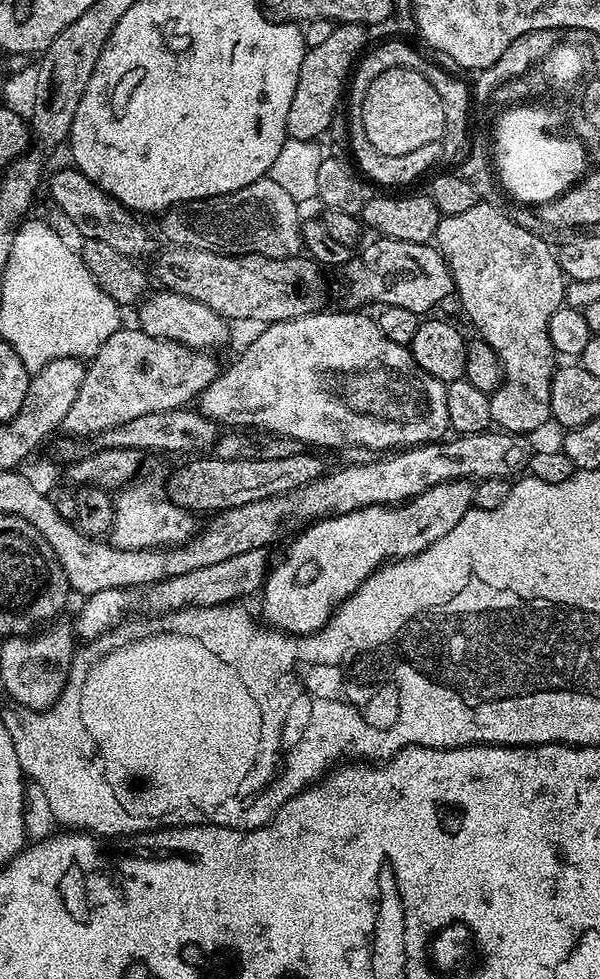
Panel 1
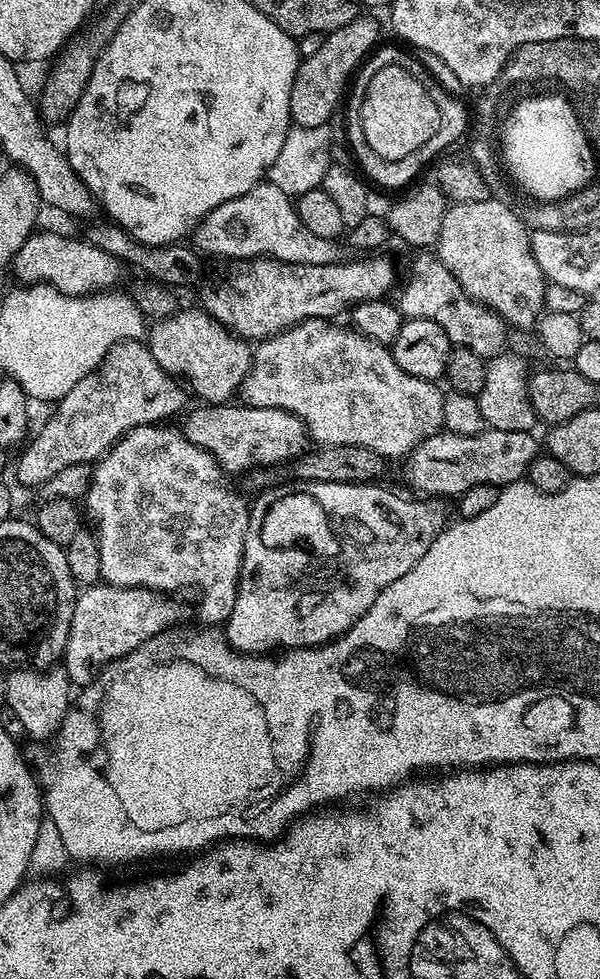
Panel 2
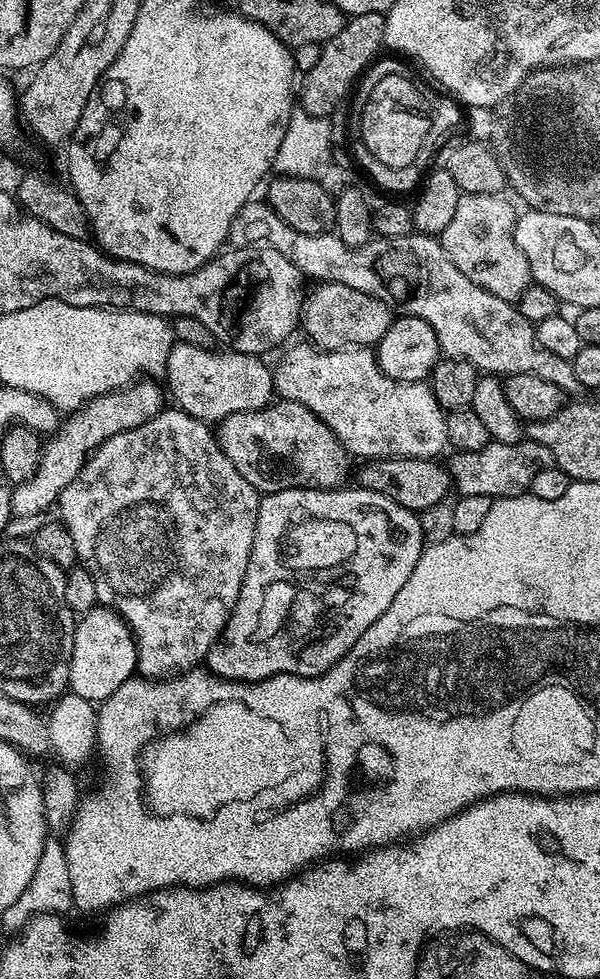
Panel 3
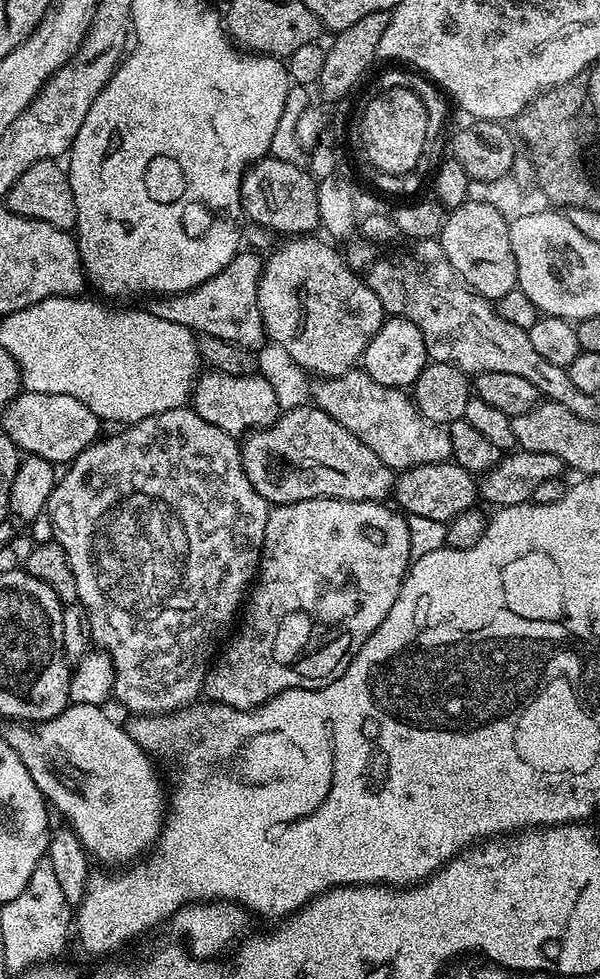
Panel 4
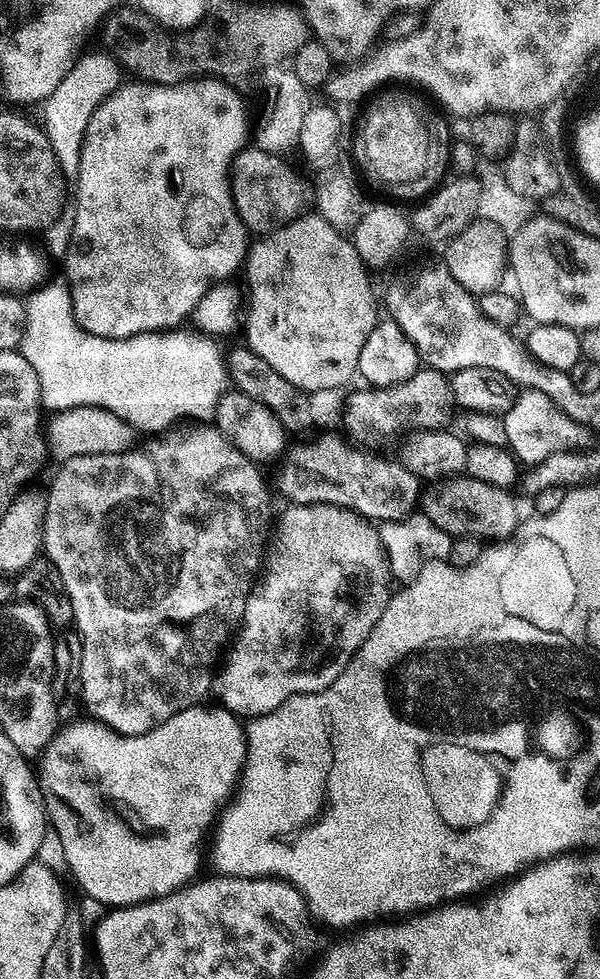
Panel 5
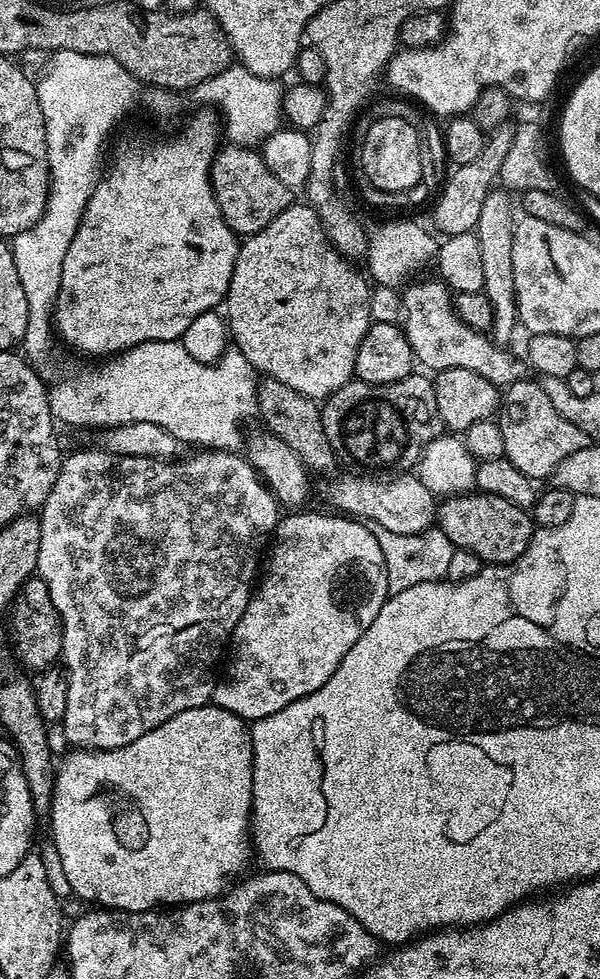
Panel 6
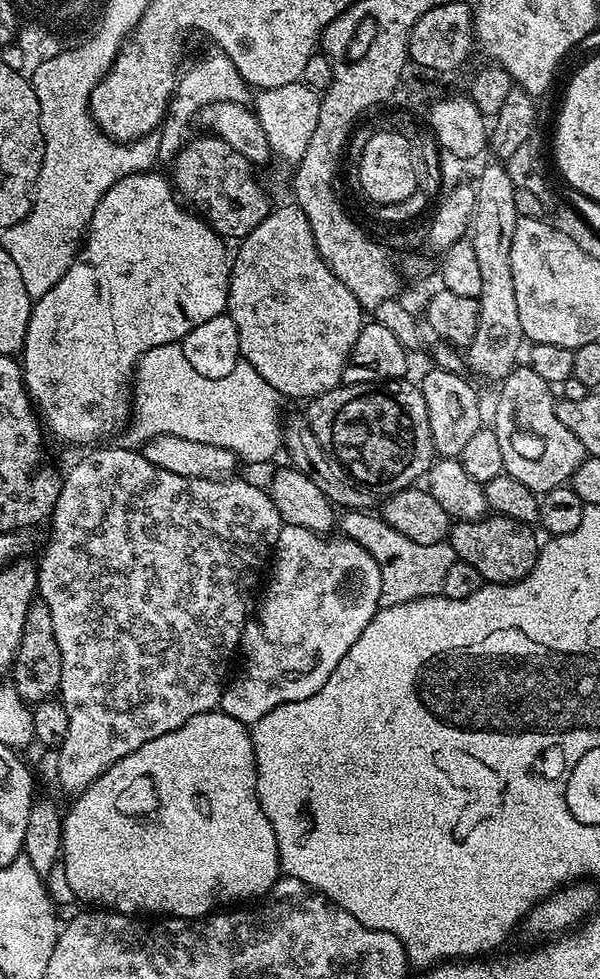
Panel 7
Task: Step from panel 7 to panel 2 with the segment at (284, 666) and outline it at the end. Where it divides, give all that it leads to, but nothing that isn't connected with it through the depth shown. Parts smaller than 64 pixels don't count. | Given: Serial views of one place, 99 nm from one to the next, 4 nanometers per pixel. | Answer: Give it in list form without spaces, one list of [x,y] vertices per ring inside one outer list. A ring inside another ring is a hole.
[[[303,482],[300,488],[292,488],[289,492],[284,492],[268,508],[267,495],[260,496],[250,508],[248,518],[248,533],[244,543],[244,560],[240,563],[240,583],[236,589],[236,601],[234,610],[228,616],[222,628],[222,635],[227,640],[230,647],[237,652],[247,652],[249,654],[272,654],[277,650],[291,650],[294,648],[318,648],[321,644],[330,644],[338,636],[342,636],[358,618],[362,618],[374,606],[378,594],[390,582],[398,582],[402,574],[410,574],[414,570],[416,563],[430,550],[430,546],[435,542],[436,537],[442,531],[440,516],[431,508],[428,503],[420,498],[407,500],[404,496],[395,496],[388,488],[379,488],[379,483],[371,484],[339,484],[338,482]]]

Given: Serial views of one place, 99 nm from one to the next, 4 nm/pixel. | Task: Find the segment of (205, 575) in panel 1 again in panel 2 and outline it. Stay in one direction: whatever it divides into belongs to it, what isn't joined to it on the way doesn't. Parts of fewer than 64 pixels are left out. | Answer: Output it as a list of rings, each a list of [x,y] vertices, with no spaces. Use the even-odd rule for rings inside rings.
[[[103,582],[85,587],[76,597],[62,661],[71,683],[76,686],[90,684],[100,667],[132,653],[148,640],[165,633],[162,631],[172,625],[182,612],[179,604],[172,600],[175,599],[148,588],[114,587]]]

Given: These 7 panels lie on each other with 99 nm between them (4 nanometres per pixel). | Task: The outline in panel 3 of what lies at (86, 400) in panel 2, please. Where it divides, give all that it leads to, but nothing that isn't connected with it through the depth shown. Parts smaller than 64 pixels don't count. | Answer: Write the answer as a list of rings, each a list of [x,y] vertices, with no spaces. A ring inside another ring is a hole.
[[[140,378],[128,385],[126,388],[119,388],[117,392],[107,392],[101,396],[96,396],[88,400],[81,408],[76,409],[61,423],[59,429],[43,441],[40,450],[40,461],[38,470],[26,482],[15,485],[12,488],[12,514],[13,517],[19,516],[36,516],[39,512],[44,512],[48,507],[55,505],[59,501],[62,490],[78,478],[78,470],[82,470],[85,460],[96,451],[102,442],[114,438],[114,434],[122,434],[126,430],[134,430],[134,426],[142,426],[142,422],[150,422],[158,413],[164,411],[166,407],[166,392],[163,387],[160,388],[155,379]]]

